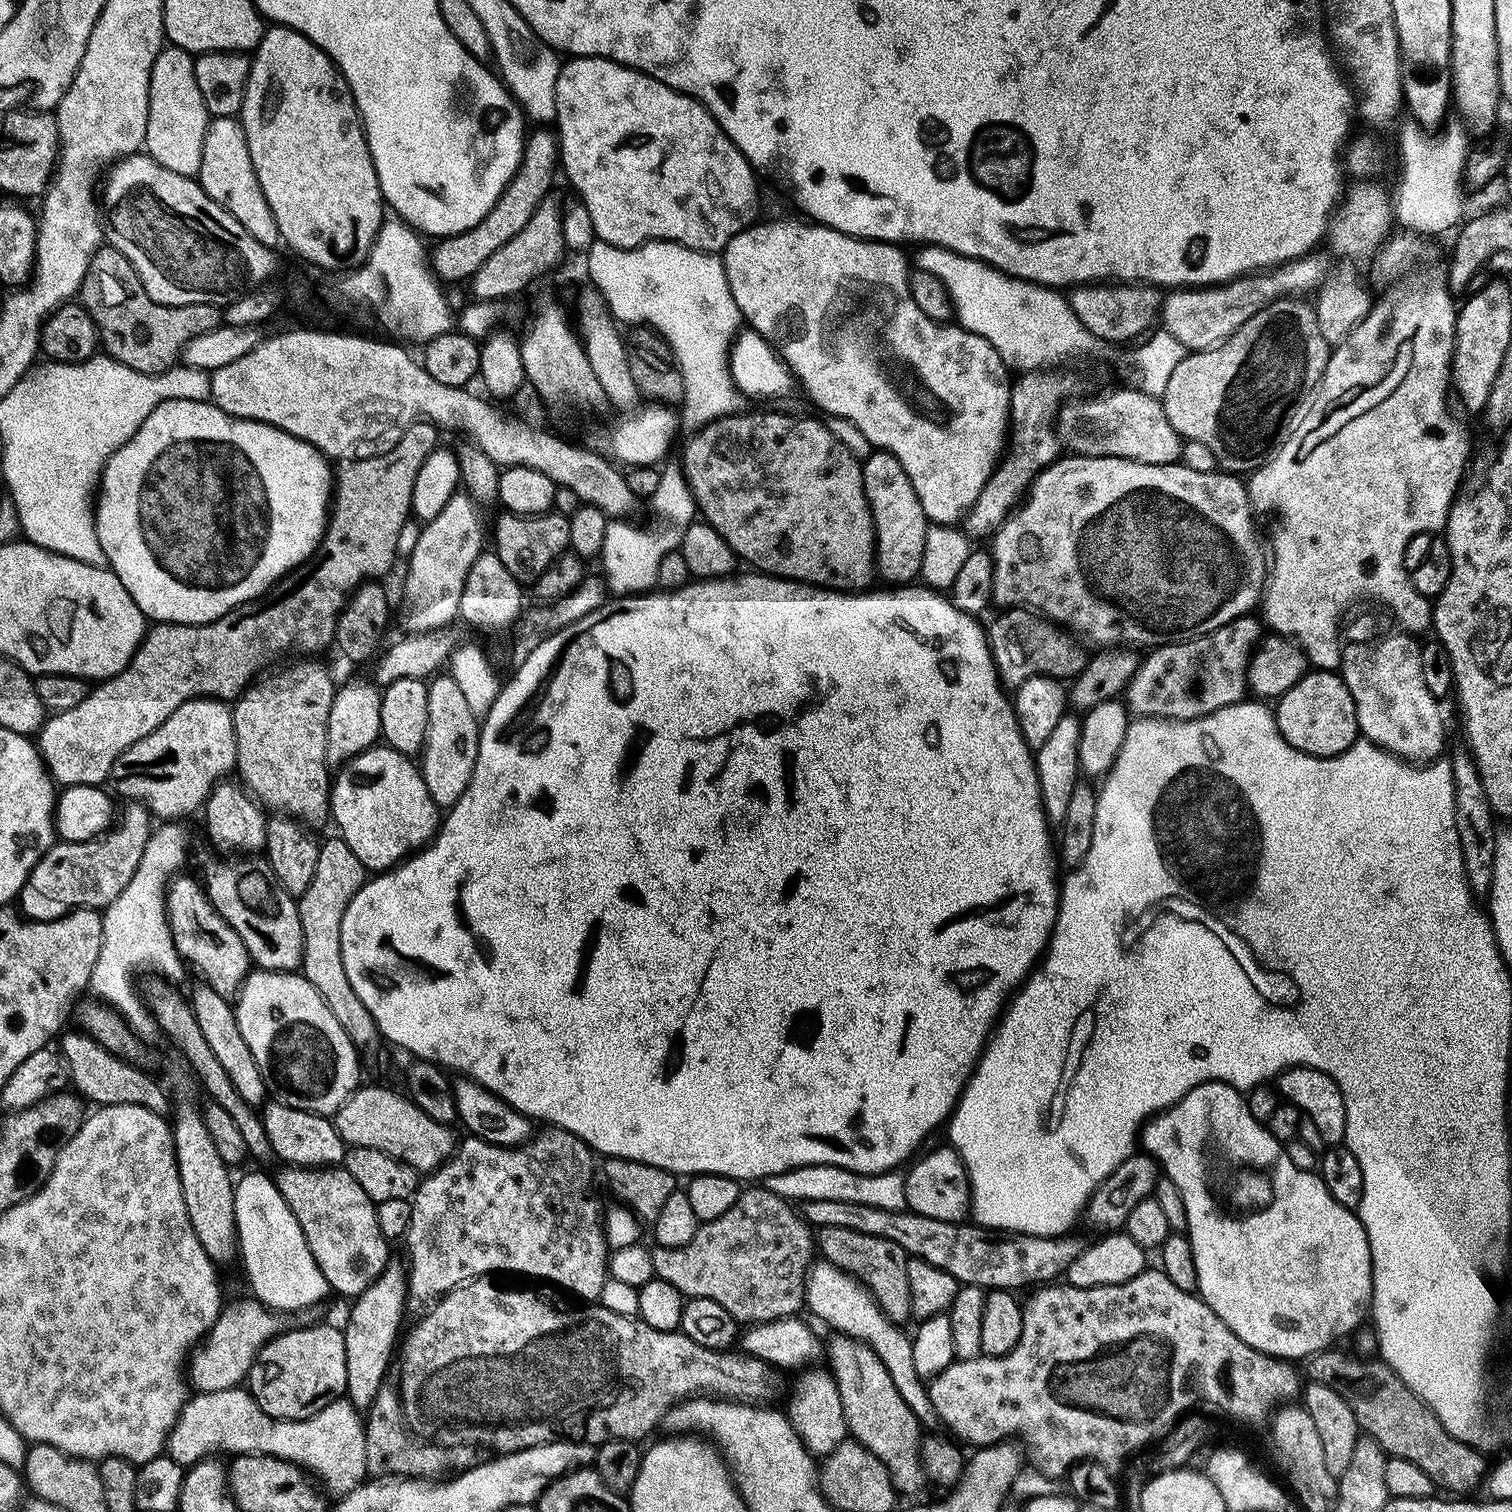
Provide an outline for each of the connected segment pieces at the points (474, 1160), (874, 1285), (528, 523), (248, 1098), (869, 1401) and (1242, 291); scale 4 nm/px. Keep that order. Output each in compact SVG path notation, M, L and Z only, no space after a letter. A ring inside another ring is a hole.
M544 1126L533 1135L532 1139L526 1144L521 1144L518 1148L503 1148L502 1146L496 1146L485 1140L480 1140L477 1136L469 1135L468 1140L461 1139L458 1147L447 1160L444 1161L443 1165L436 1169L435 1172L429 1172L423 1177L416 1185L416 1190L412 1193L410 1199L412 1201L412 1213L410 1214L410 1226L408 1227L408 1234L406 1237L406 1243L408 1243L408 1264L406 1263L407 1273L407 1299L413 1304L424 1304L427 1305L429 1302L435 1301L437 1298L444 1295L445 1292L454 1290L460 1284L466 1284L470 1280L477 1278L487 1277L489 1274L496 1274L492 1272L521 1272L524 1276L541 1276L544 1280L553 1280L556 1284L561 1284L564 1288L569 1288L576 1296L581 1296L581 1301L584 1302L596 1302L599 1301L600 1295L602 1294L603 1286L610 1279L608 1274L608 1257L610 1255L610 1249L608 1241L604 1238L604 1217L602 1215L602 1207L600 1208L600 1196L596 1193L596 1180L598 1184L598 1160L594 1155L592 1147L586 1142L582 1142L582 1138L578 1138L574 1134L570 1134L570 1130L562 1130L561 1128L553 1128L551 1126Z
M830 1226L819 1229L818 1252L827 1263L838 1266L846 1274L859 1280L868 1293L878 1302L893 1322L898 1325L911 1317L910 1282L906 1278L906 1266L910 1259L908 1253L898 1246L898 1242L890 1242L886 1238L878 1238L874 1234L860 1234L858 1230L846 1230L842 1226Z
M551 512L540 516L502 514L494 526L494 552L511 576L521 584L535 581L553 558L569 549L570 526L565 513Z
M198 984L191 996L189 1004L192 1013L201 1027L202 1034L205 1035L206 1042L209 1043L210 1050L217 1055L218 1062L221 1063L223 1070L230 1077L230 1082L246 1103L253 1108L261 1107L268 1098L268 1091L265 1086L261 1071L258 1070L254 1056L250 1053L250 1048L242 1037L242 1032L238 1030L237 1018L233 1005L226 999L222 999L220 994L211 990L205 984Z
M843 1334L833 1335L833 1340L826 1344L826 1360L832 1363L830 1372L835 1377L838 1394L841 1396L842 1410L851 1439L866 1446L888 1468L895 1480L897 1489L916 1488L923 1480L926 1480L924 1461L922 1459L922 1425L914 1410L906 1406L902 1394L898 1392L898 1386L894 1386L894 1378L886 1370L884 1363L874 1354L870 1345L856 1340L852 1336Z
M1313 250L1299 260L1291 260L1289 264L1282 264L1267 270L1253 272L1246 276L1238 276L1228 281L1227 284L1205 286L1203 288L1178 288L1169 291L1163 297L1163 304L1160 307L1159 319L1163 322L1163 331L1169 332L1188 352L1205 352L1211 348L1217 348L1224 341L1229 340L1246 321L1254 318L1258 310L1262 310L1270 302L1295 297L1297 294L1315 293L1320 285L1325 283L1324 256L1320 250Z

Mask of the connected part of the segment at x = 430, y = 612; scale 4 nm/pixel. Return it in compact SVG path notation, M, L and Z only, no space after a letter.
M457 490L446 502L442 514L427 521L418 534L418 542L414 542L414 550L406 557L408 573L404 576L404 632L433 632L439 628L447 628L460 614L462 590L466 586L466 578L470 574L470 566L485 551L484 524L480 521L481 509L467 491Z

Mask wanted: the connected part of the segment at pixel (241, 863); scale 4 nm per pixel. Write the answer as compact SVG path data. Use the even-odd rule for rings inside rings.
M240 854L235 858L220 858L217 864L208 860L204 864L202 887L214 910L218 910L234 934L242 938L249 961L257 969L266 972L295 972L299 969L302 962L302 922L298 922L297 901L280 885L278 878L274 878L274 870L270 870L267 859L256 854Z

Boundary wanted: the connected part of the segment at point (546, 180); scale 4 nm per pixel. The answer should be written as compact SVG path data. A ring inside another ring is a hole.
M536 126L533 129L533 132L531 129L527 133L518 170L513 174L511 182L502 190L498 202L494 202L490 214L486 214L486 218L482 218L478 226L470 226L470 230L465 232L437 239L433 243L436 245L431 245L430 267L437 281L445 285L456 284L459 280L471 281L474 273L482 266L482 262L486 262L490 254L506 246L506 242L510 242L510 238L514 238L514 234L518 234L518 230L522 230L522 226L530 222L534 210L538 210L542 201L549 199L551 192L548 191L556 180L556 172L558 176L560 158L558 136L548 126Z

